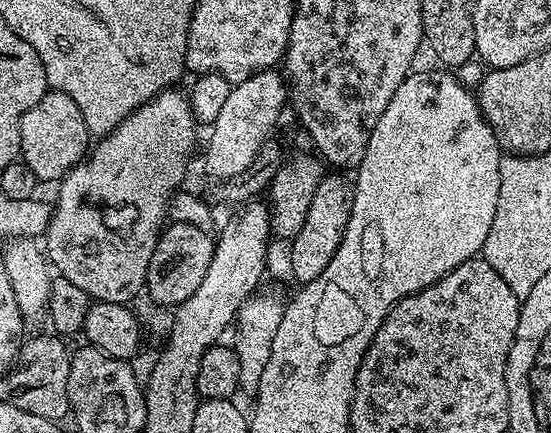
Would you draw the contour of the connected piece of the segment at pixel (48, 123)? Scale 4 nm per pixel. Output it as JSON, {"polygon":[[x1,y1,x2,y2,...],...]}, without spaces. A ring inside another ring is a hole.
{"polygon":[[50,90,46,92,21,123,21,159,37,175,38,181,60,181,67,173,85,159,91,148,91,133,83,118,81,106,66,92]]}

